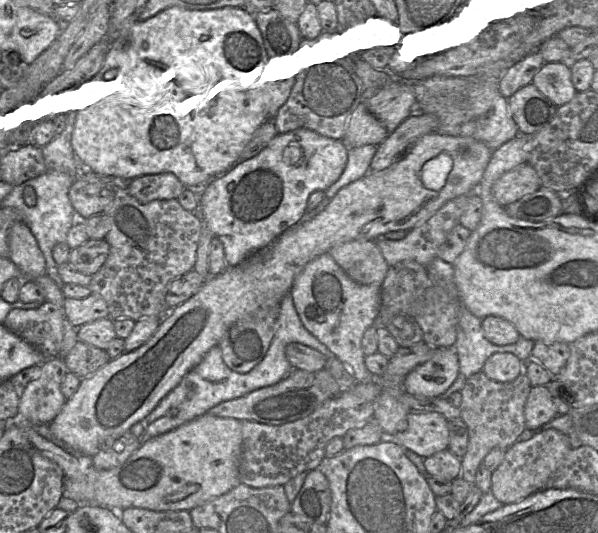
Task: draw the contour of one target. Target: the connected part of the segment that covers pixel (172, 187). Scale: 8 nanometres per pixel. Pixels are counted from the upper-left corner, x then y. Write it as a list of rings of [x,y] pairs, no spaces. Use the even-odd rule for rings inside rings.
[[[171,172],[144,174],[127,182],[125,192],[142,204],[153,200],[177,199],[185,189],[183,183]]]

